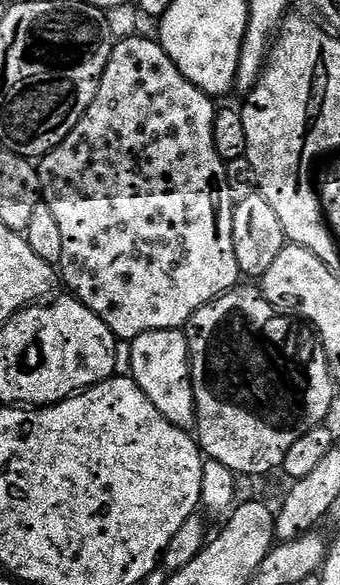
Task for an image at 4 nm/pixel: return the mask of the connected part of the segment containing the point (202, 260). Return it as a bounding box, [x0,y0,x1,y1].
[38,34,240,342]

